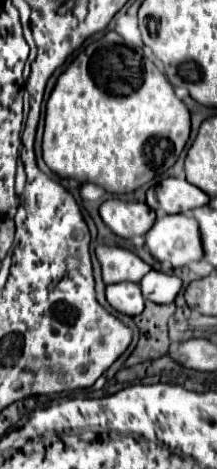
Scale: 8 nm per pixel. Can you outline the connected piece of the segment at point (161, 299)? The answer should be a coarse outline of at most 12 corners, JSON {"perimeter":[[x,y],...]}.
{"perimeter":[[151,270],[141,280],[143,298],[171,304],[183,282]]}

